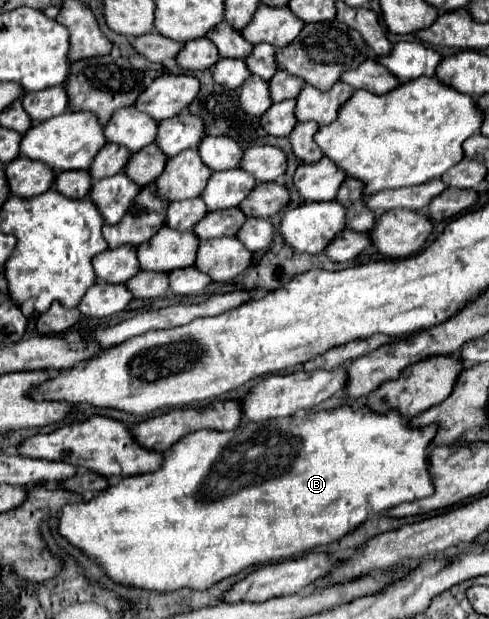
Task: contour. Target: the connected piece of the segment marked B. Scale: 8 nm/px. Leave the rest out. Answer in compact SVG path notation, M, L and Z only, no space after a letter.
M340 406L334 410L320 410L320 412L306 412L302 416L290 416L290 418L278 418L278 420L268 420L262 424L244 424L242 428L236 428L232 432L214 432L214 430L198 430L190 432L190 436L184 436L170 448L170 452L164 452L162 466L156 472L148 474L136 474L136 476L126 476L120 478L116 484L110 484L106 490L102 490L96 498L88 502L70 502L62 508L60 520L58 520L58 534L68 540L72 546L82 550L112 582L122 584L122 586L132 586L132 588L144 588L144 590L154 590L160 594L166 592L178 592L182 588L190 590L206 590L220 582L222 578L234 576L254 564L268 564L270 560L286 560L294 558L296 554L310 552L318 546L326 546L330 542L340 540L348 532L356 530L360 524L366 522L368 514L372 512L384 512L396 504L402 502L412 502L424 496L430 496L434 492L434 484L430 474L426 472L426 452L430 448L430 442L436 434L434 426L418 428L412 430L406 426L406 418L398 416L398 412L386 412L386 414L376 414L366 408L360 408L358 412L350 410L350 406Z

